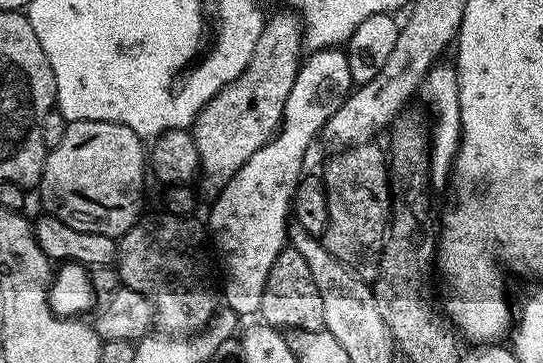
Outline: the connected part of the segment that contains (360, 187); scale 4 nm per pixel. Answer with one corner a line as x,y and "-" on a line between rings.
377,143
365,145
351,145
345,151
333,154
334,158
326,165
324,180
327,191
328,221
324,232
324,244
326,250
340,263
355,270
363,281
370,283
378,276
378,264
382,254
382,244
386,238
386,226
390,223
390,211
392,208
392,194
390,192
390,170
388,157

